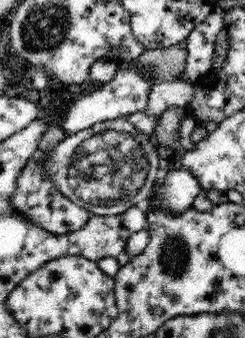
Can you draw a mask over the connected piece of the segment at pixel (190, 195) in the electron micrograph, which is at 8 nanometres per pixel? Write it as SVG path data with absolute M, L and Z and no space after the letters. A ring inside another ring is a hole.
M188 169L170 171L168 177L162 181L158 191L152 197L150 207L164 205L172 213L184 213L188 207L194 207L196 197L204 191L198 179Z

